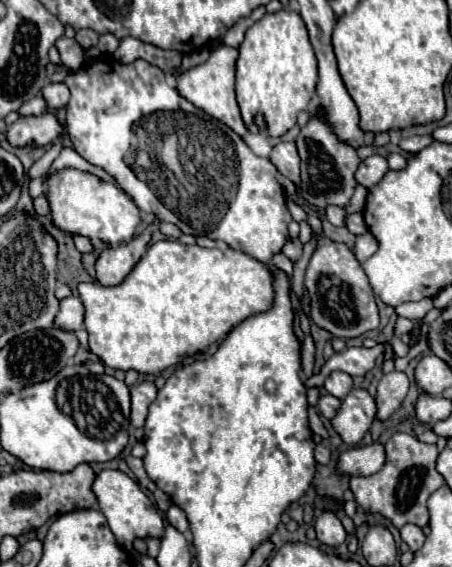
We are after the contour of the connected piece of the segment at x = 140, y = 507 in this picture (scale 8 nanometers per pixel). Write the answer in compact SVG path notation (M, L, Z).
M102 470L96 476L92 488L94 488L94 494L98 498L100 510L104 512L104 516L108 520L110 530L114 532L118 544L124 550L130 550L132 542L136 538L158 538L158 540L162 538L164 522L162 522L158 508L150 502L150 498L140 490L140 486L130 476L126 476L120 470Z

